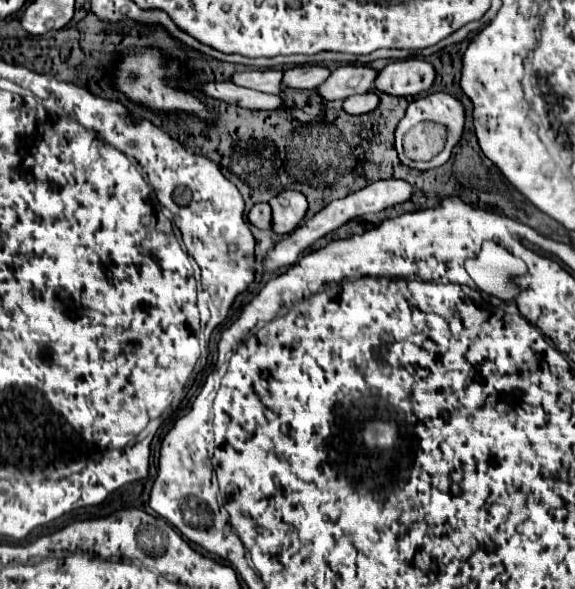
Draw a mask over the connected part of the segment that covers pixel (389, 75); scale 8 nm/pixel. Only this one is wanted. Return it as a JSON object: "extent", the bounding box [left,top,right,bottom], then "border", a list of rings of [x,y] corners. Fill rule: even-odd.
{"extent":[375,57,437,95],"border":[[[409,57],[391,61],[385,69],[381,69],[375,87],[391,95],[419,95],[431,89],[435,77],[437,73],[431,63]]]}

